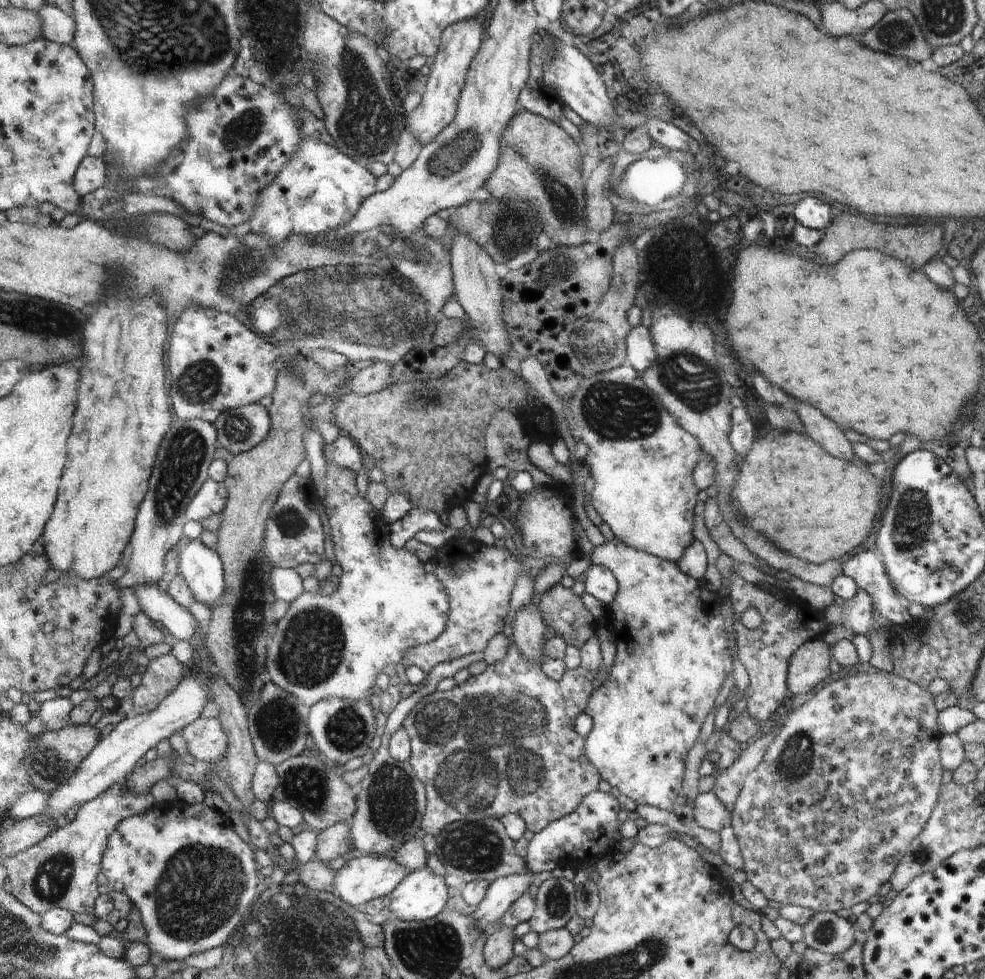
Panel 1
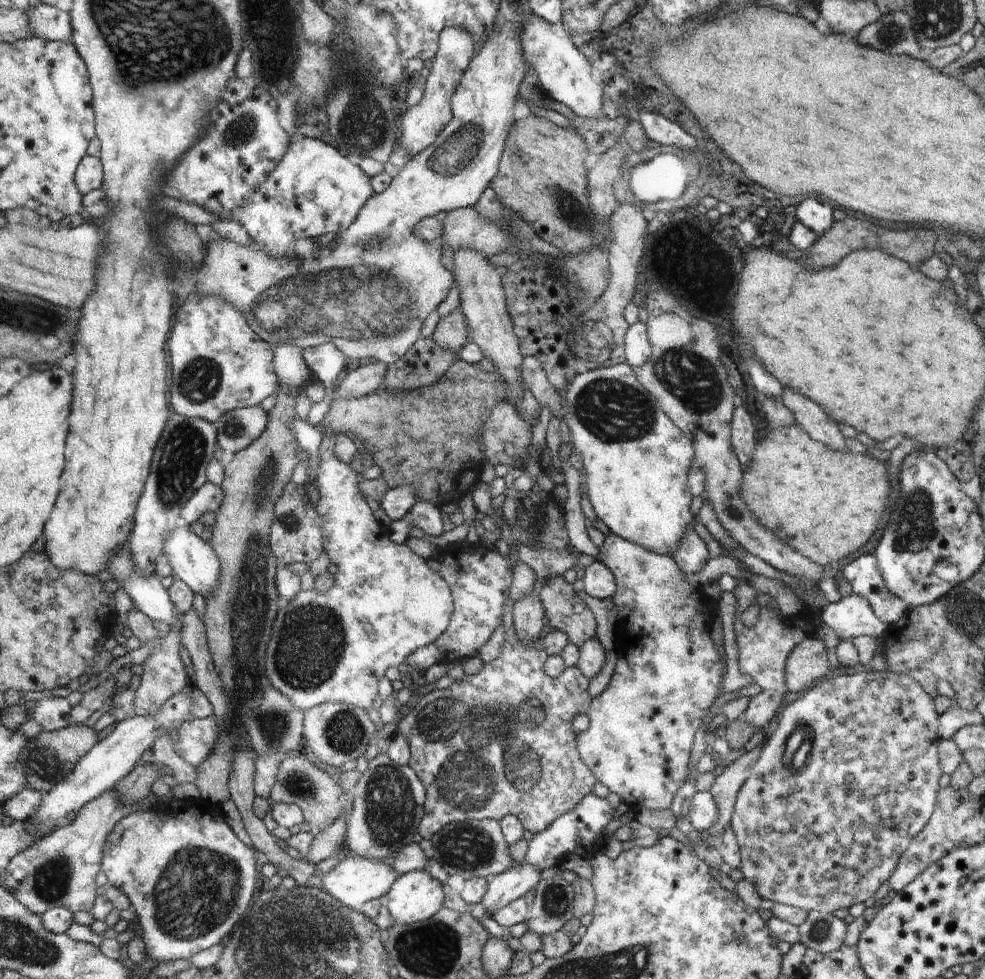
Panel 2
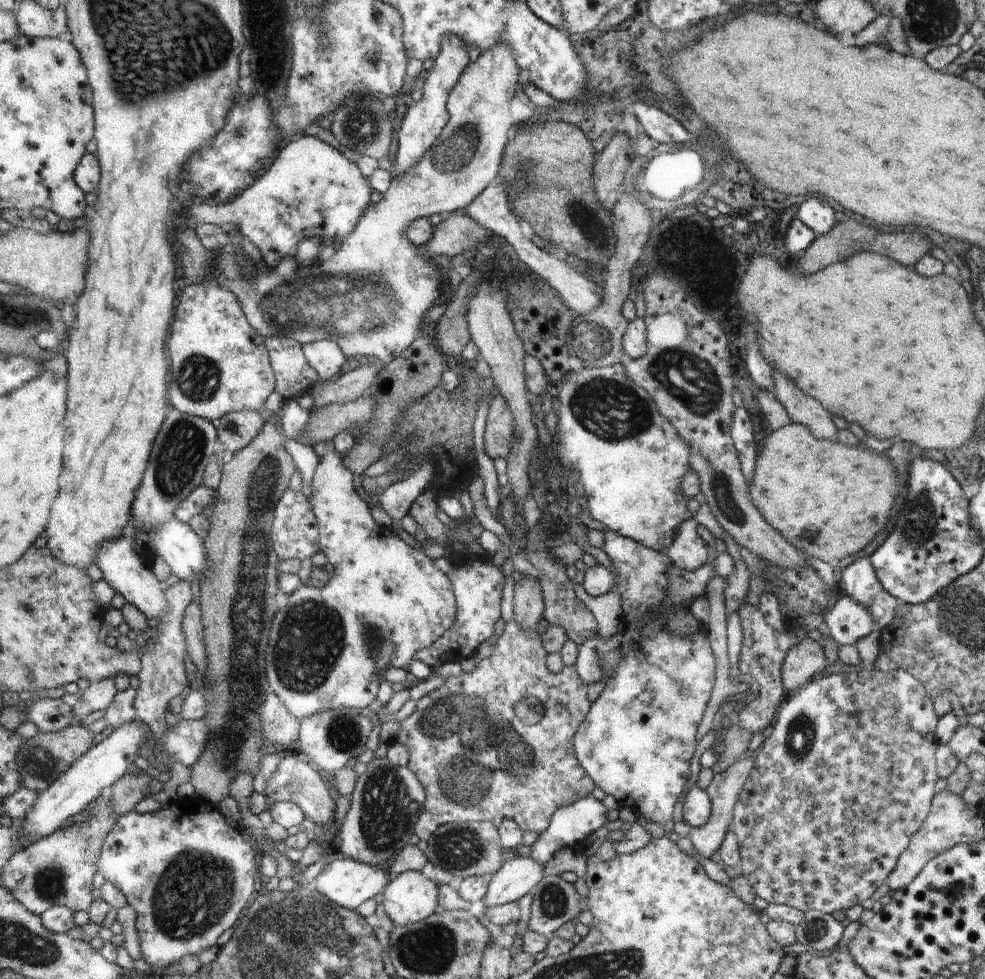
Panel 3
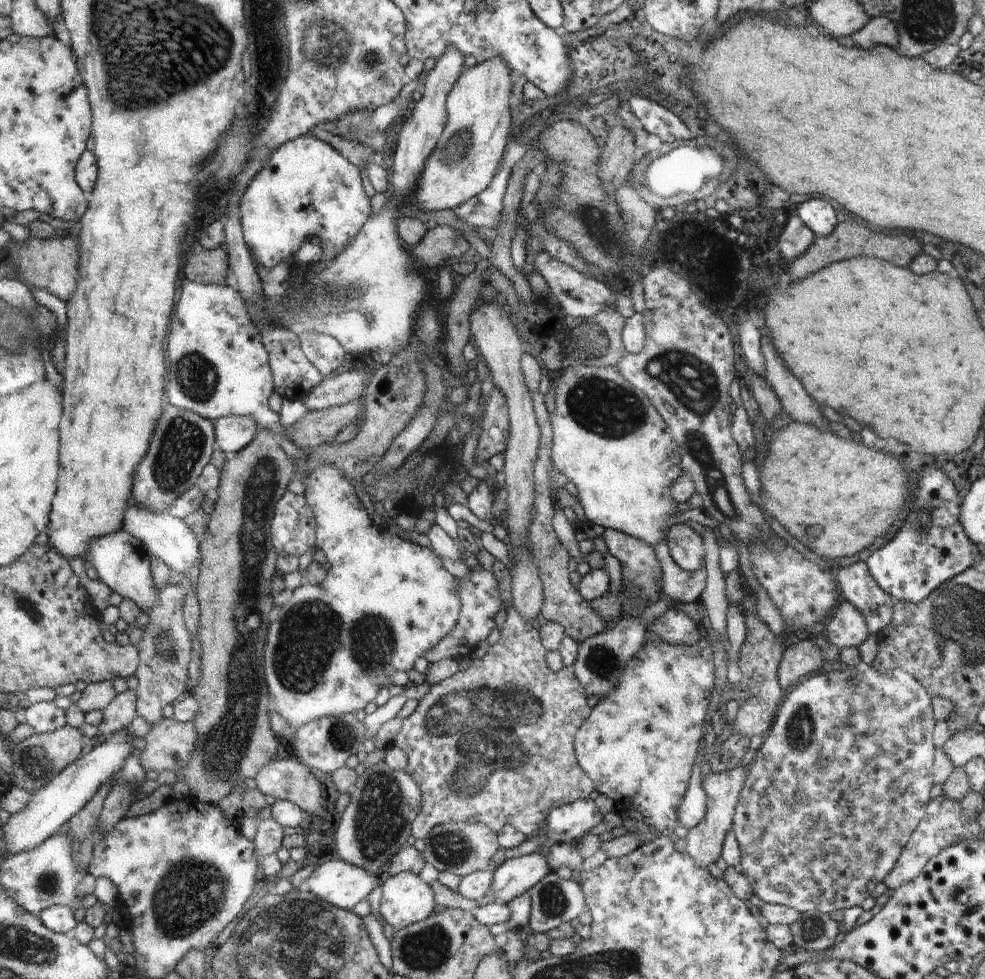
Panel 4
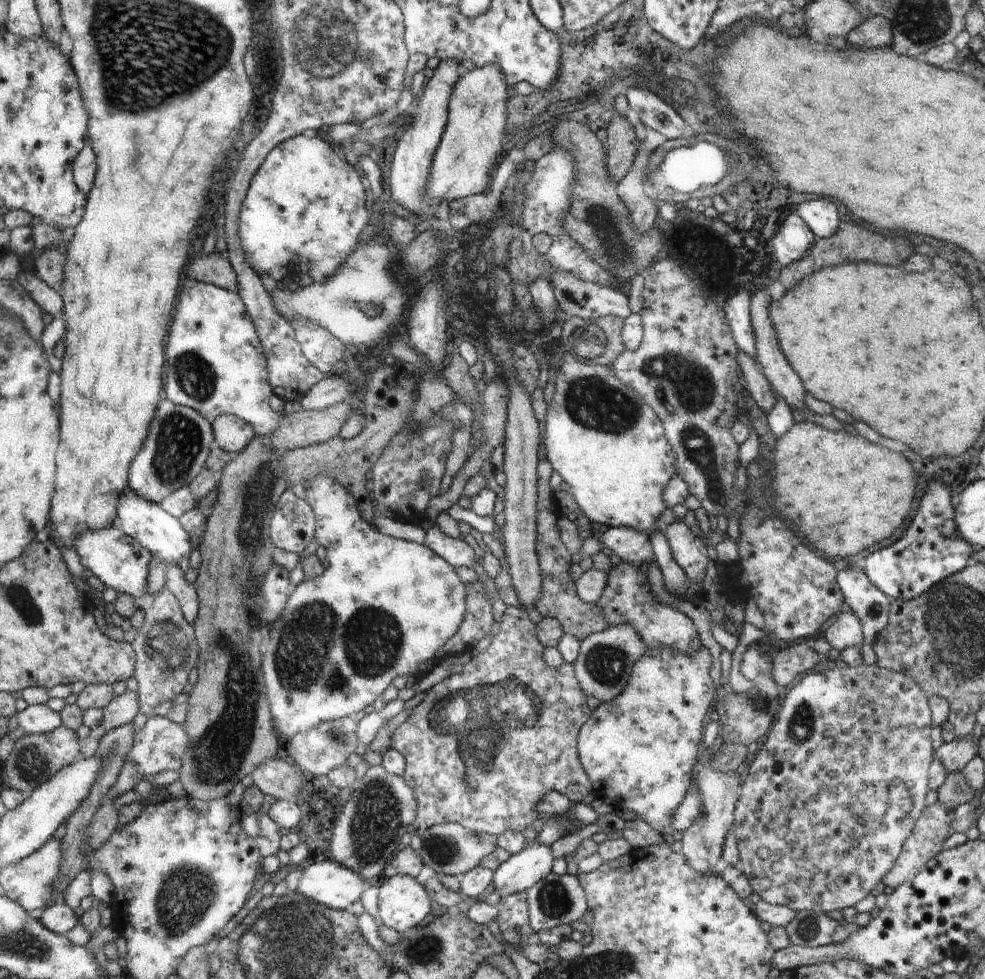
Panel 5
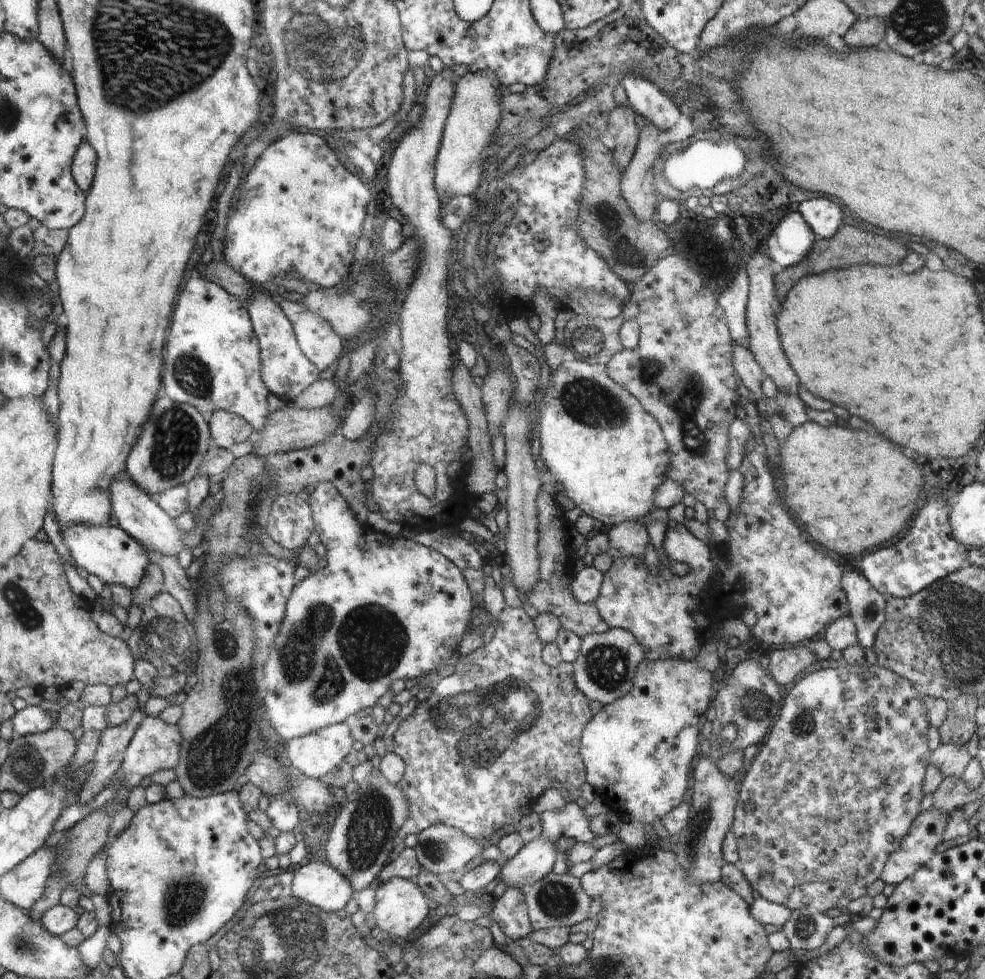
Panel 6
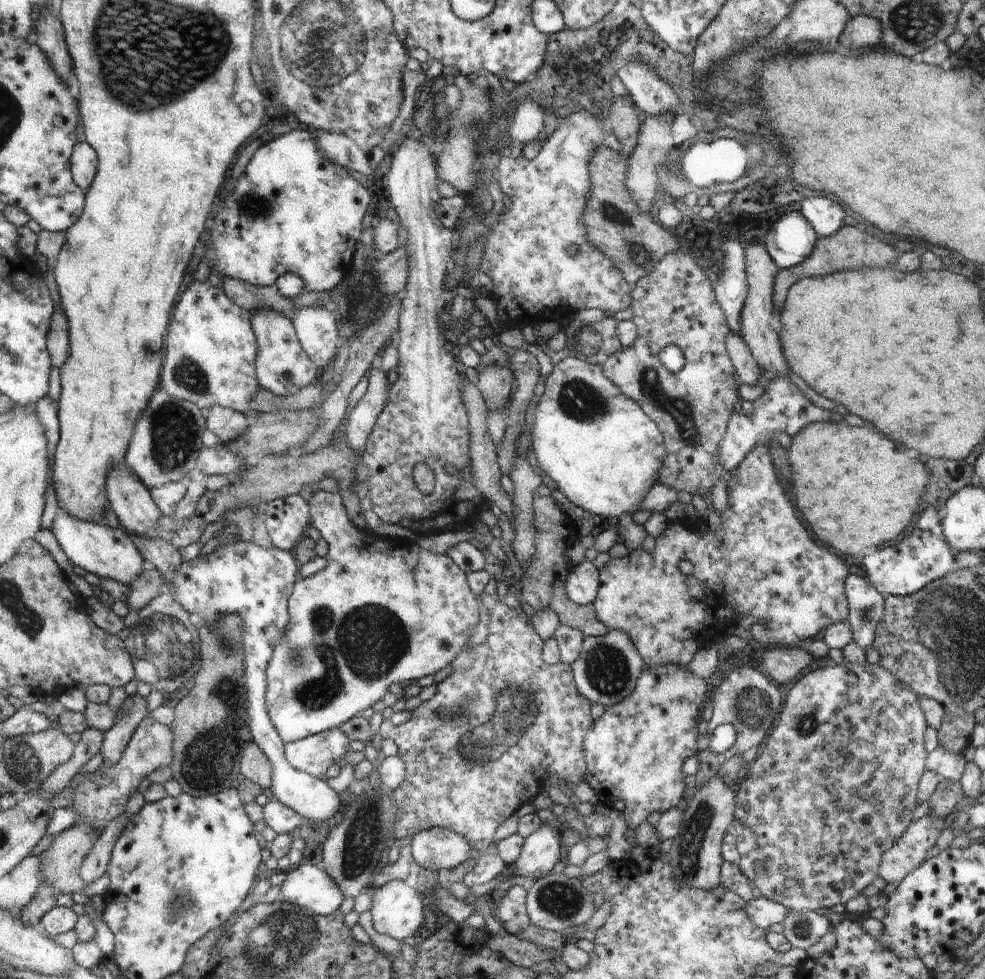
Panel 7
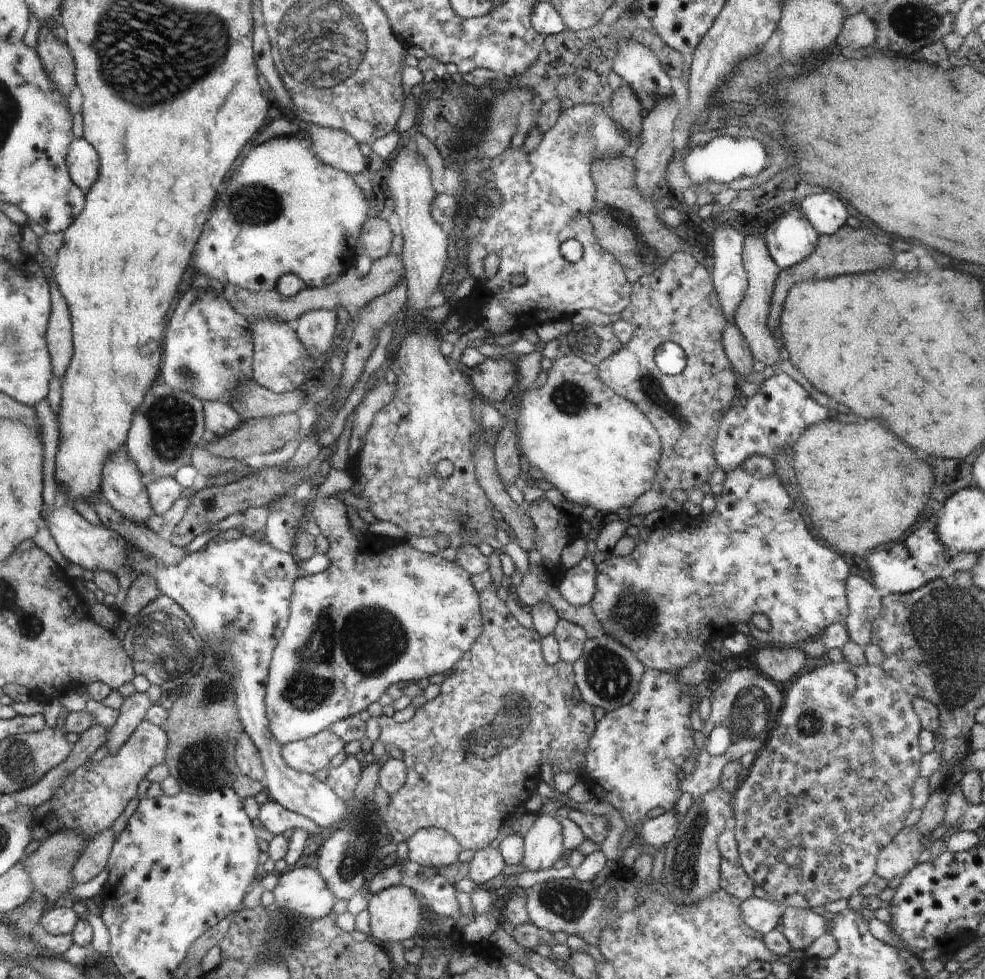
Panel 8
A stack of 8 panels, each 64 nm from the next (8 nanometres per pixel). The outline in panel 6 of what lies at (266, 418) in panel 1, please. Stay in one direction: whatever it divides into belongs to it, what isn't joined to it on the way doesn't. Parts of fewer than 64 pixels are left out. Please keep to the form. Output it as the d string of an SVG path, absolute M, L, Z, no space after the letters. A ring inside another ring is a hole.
M221 410L214 414L209 423L216 445L230 450L238 459L242 458L242 444L254 438L254 427L249 421L238 414Z

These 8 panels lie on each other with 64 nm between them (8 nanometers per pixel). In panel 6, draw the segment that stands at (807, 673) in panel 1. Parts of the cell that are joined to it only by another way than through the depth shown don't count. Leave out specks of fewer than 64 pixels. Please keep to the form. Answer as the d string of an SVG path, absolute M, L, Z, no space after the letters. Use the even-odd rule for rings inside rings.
M804 646L798 648L784 647L774 650L768 656L767 672L773 677L778 684L786 686L792 684L798 676L798 672L802 672L806 666L810 666L814 662L814 654L808 652Z

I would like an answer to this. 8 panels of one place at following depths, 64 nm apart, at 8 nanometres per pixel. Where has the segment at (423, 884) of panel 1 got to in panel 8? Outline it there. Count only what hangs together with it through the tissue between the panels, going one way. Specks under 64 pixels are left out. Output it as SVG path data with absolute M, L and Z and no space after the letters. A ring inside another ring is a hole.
M403 884L390 886L373 895L368 895L368 912L372 936L379 942L402 942L412 938L420 924L420 906L410 887Z

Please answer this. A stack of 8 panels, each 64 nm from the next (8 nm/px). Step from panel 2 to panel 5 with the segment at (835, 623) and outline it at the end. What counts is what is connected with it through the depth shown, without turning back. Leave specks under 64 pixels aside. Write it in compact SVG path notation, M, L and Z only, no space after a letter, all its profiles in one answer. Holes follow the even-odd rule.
M850 610L850 612L842 612L836 620L827 623L825 634L831 648L843 651L848 647L863 646L864 634L862 634L862 626L858 616Z

